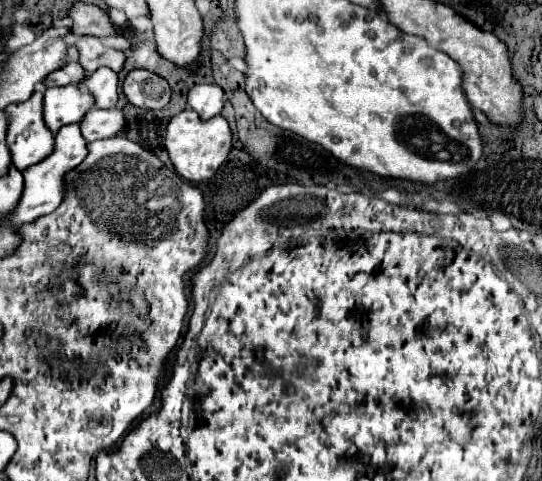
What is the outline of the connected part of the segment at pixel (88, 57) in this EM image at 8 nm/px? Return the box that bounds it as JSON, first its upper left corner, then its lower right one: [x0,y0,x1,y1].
[75,37,127,73]

